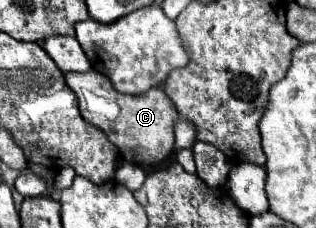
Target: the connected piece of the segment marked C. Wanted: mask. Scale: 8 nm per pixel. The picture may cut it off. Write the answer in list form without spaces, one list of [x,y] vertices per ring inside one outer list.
[[[96,69],[86,73],[66,73],[66,85],[76,93],[80,101],[80,113],[84,121],[102,129],[106,137],[120,149],[126,161],[136,161],[144,165],[160,163],[174,149],[174,123],[178,113],[170,101],[170,97],[160,89],[152,87],[142,95],[124,95],[118,93],[110,79]]]

